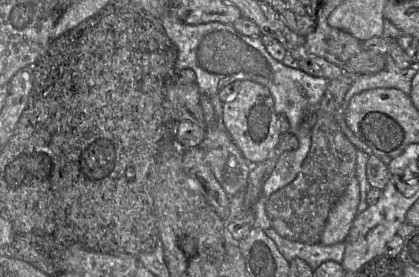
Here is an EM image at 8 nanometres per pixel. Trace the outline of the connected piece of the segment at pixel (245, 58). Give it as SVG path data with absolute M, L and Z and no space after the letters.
M163 16L160 20L178 50L175 70L192 69L196 74L195 83L202 95L214 97L226 85L244 80L259 83L270 91L276 114L282 114L288 119L290 132L297 137L299 146L296 150L280 155L263 185L263 197L269 197L294 180L311 146L312 129L303 127L303 122L308 113L322 100L328 80L283 65L266 51L260 36L244 36L237 32L232 24L210 22L189 25L173 16Z

